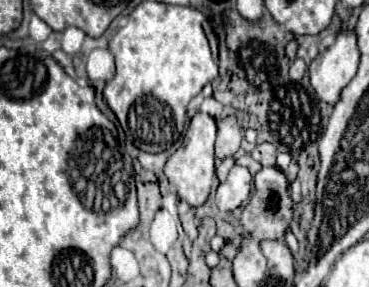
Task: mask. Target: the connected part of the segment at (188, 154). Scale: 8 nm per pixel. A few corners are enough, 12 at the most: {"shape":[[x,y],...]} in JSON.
{"shape":[[197,112],[165,176],[189,206],[215,178],[215,120]]}

